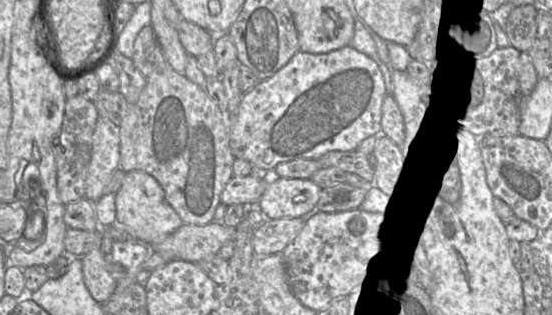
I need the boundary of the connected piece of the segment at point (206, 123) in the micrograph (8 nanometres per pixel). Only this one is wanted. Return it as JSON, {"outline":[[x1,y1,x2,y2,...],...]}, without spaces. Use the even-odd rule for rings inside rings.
{"outline":[[167,66,147,78,137,102,129,104,119,126,120,164,126,173,141,170,153,176,183,224,213,221,221,194,233,177,235,156,222,112,206,93,183,73]]}

